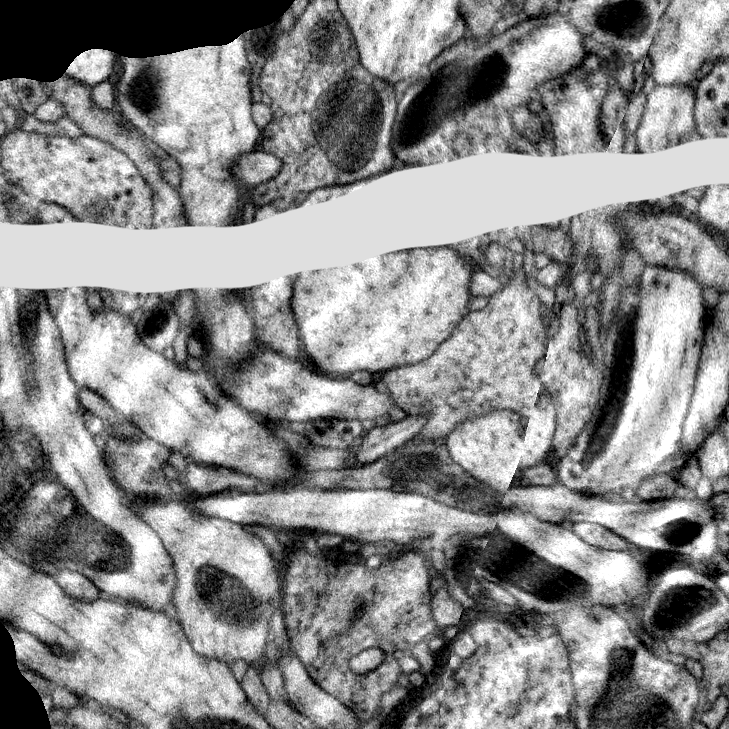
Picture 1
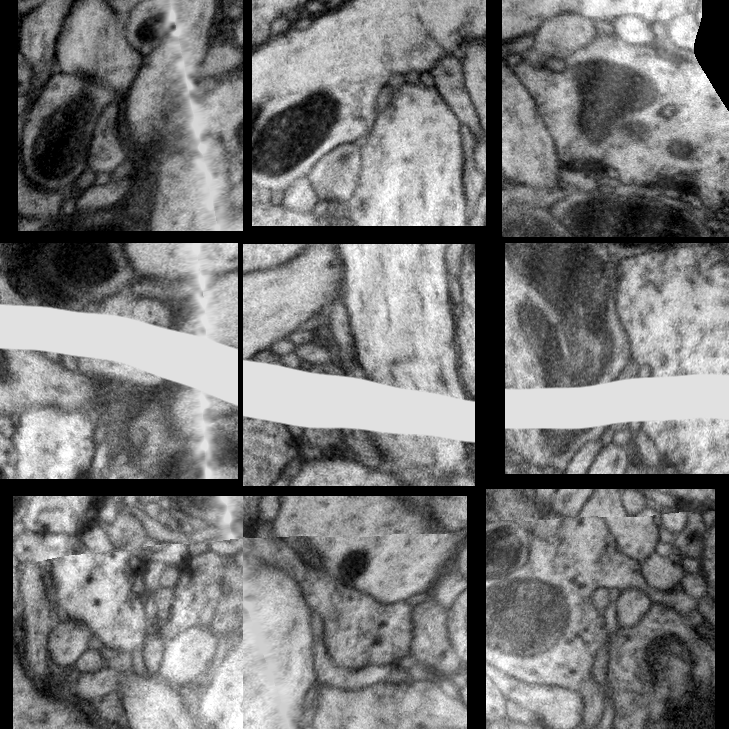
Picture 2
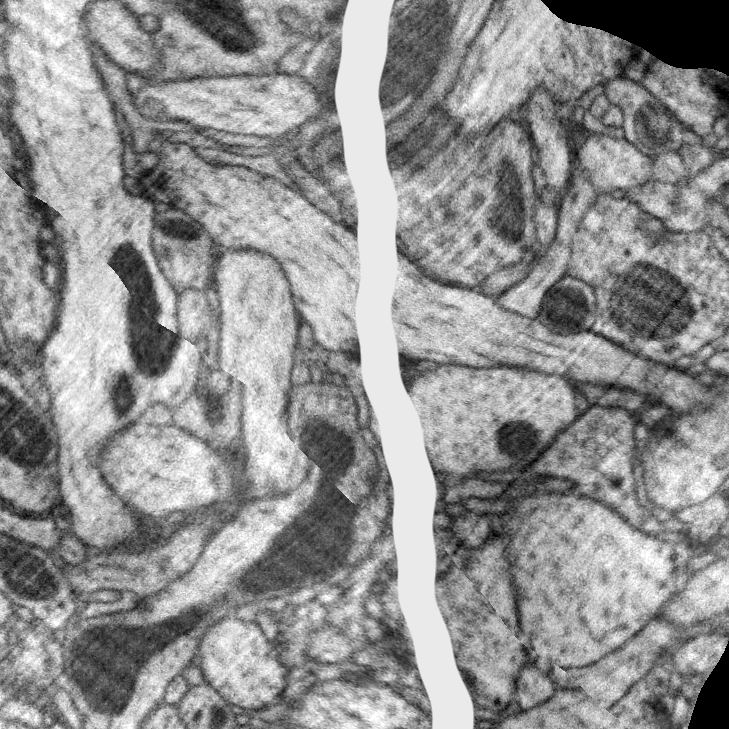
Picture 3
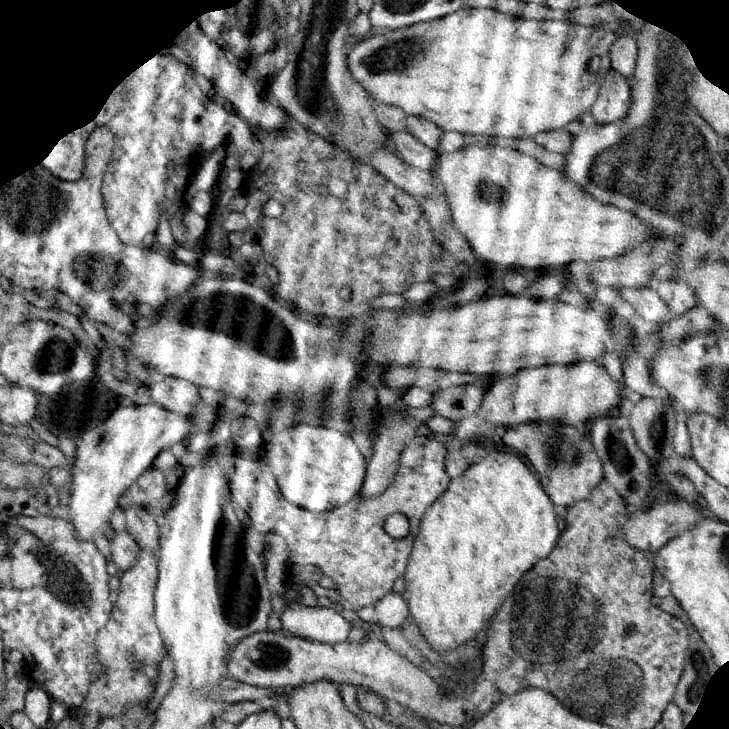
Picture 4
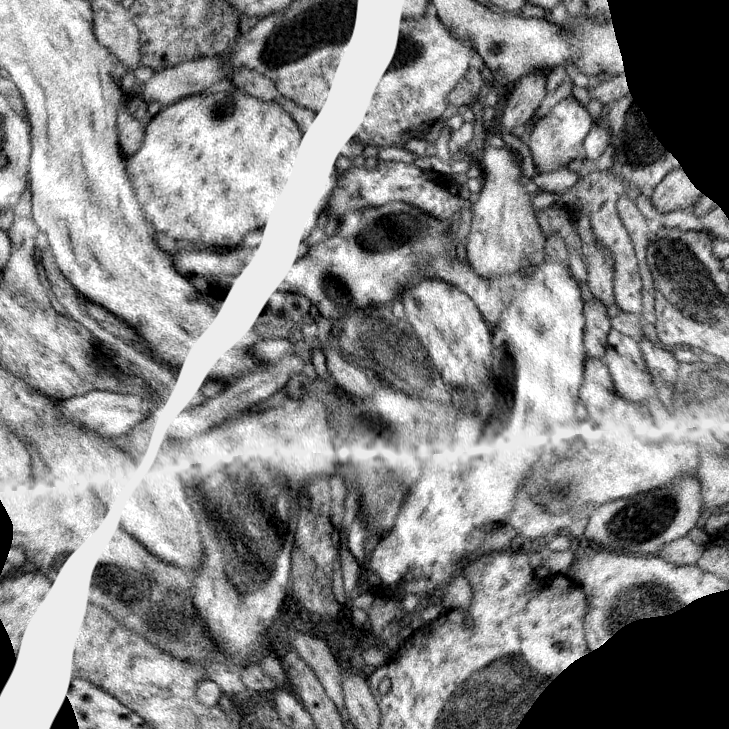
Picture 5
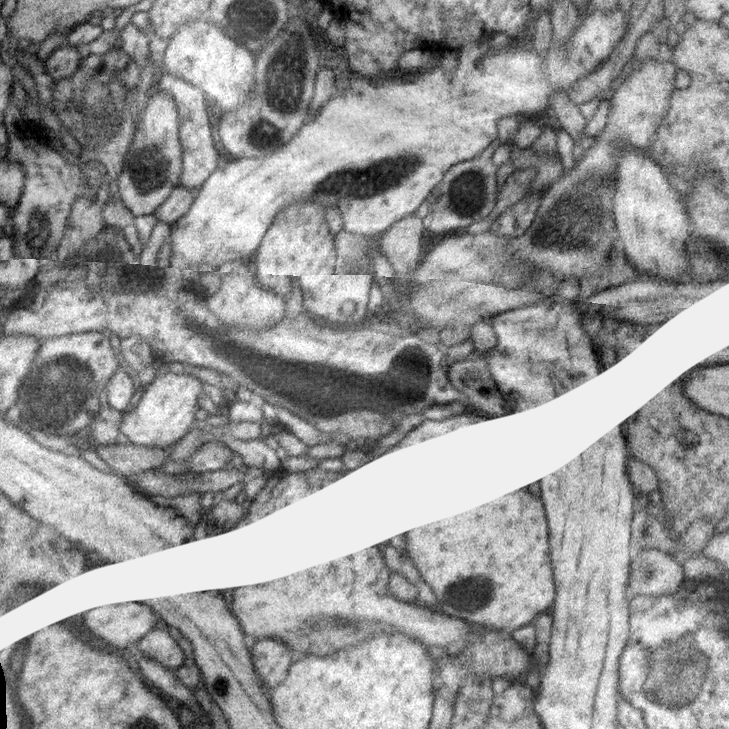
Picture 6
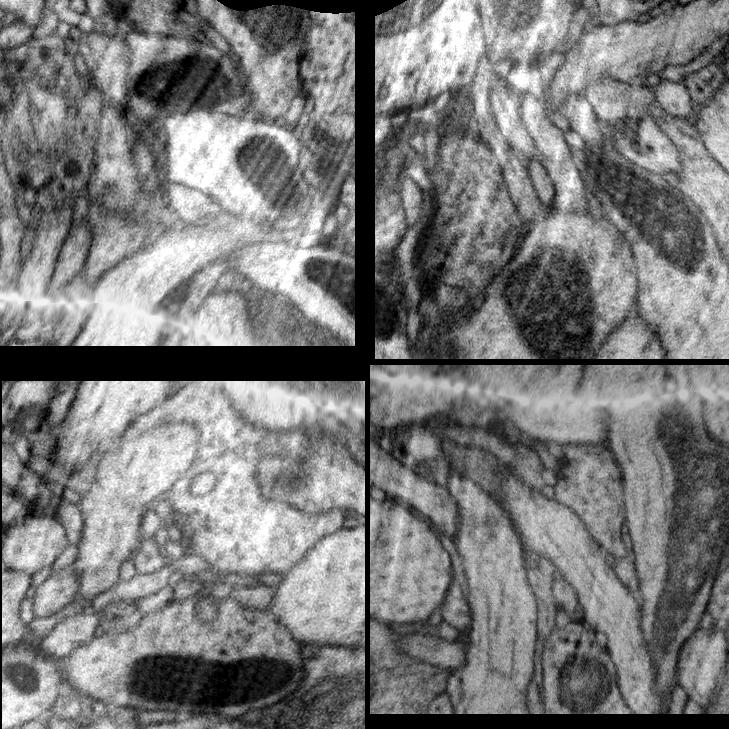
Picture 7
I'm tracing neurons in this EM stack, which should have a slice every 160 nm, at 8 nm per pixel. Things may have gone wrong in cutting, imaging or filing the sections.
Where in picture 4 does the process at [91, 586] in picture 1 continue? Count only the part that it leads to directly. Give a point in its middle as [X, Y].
[613, 101]

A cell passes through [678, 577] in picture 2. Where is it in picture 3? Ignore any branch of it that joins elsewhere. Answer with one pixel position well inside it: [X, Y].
[670, 168]

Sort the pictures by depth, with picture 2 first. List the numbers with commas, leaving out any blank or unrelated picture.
2, 3, 6, 5, 7, 1, 4

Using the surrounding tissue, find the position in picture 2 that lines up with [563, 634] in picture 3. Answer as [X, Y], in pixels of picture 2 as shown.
[227, 718]

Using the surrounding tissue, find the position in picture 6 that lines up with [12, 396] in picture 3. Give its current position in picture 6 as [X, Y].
[307, 61]

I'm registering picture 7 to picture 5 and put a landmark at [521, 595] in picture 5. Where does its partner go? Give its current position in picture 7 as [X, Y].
[329, 81]

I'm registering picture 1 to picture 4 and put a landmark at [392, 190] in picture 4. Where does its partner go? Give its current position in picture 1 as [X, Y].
[294, 628]

